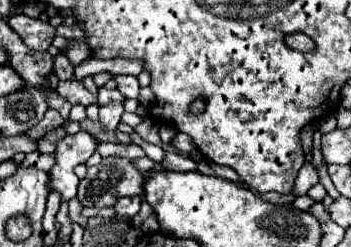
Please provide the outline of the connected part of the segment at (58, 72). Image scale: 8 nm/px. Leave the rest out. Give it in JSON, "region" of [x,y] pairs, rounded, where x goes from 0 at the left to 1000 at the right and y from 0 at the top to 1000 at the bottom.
{"region":[[[162,219],[162,227],[151,235],[151,291],[157,291],[157,308],[162,308],[168,324],[197,324],[197,316],[208,316],[208,275],[202,275],[202,259],[197,259],[197,243],[191,243],[185,219]]]}

